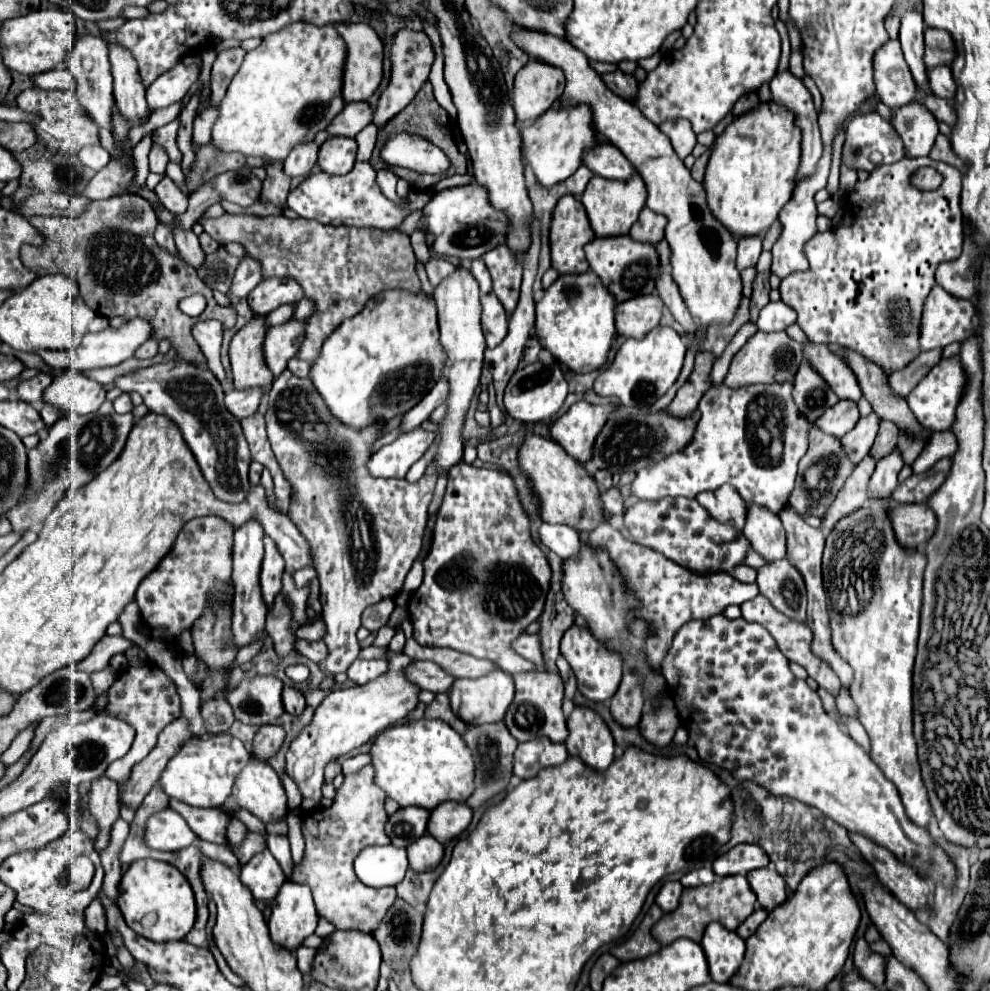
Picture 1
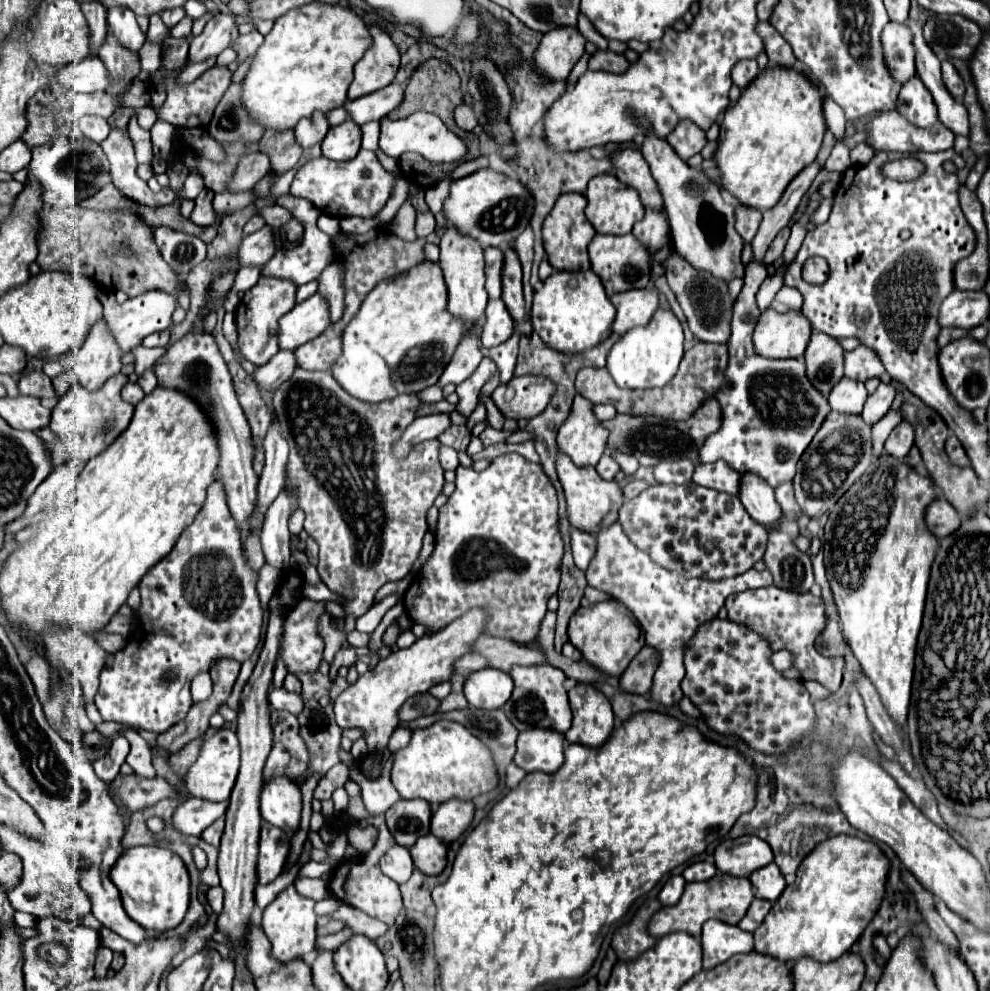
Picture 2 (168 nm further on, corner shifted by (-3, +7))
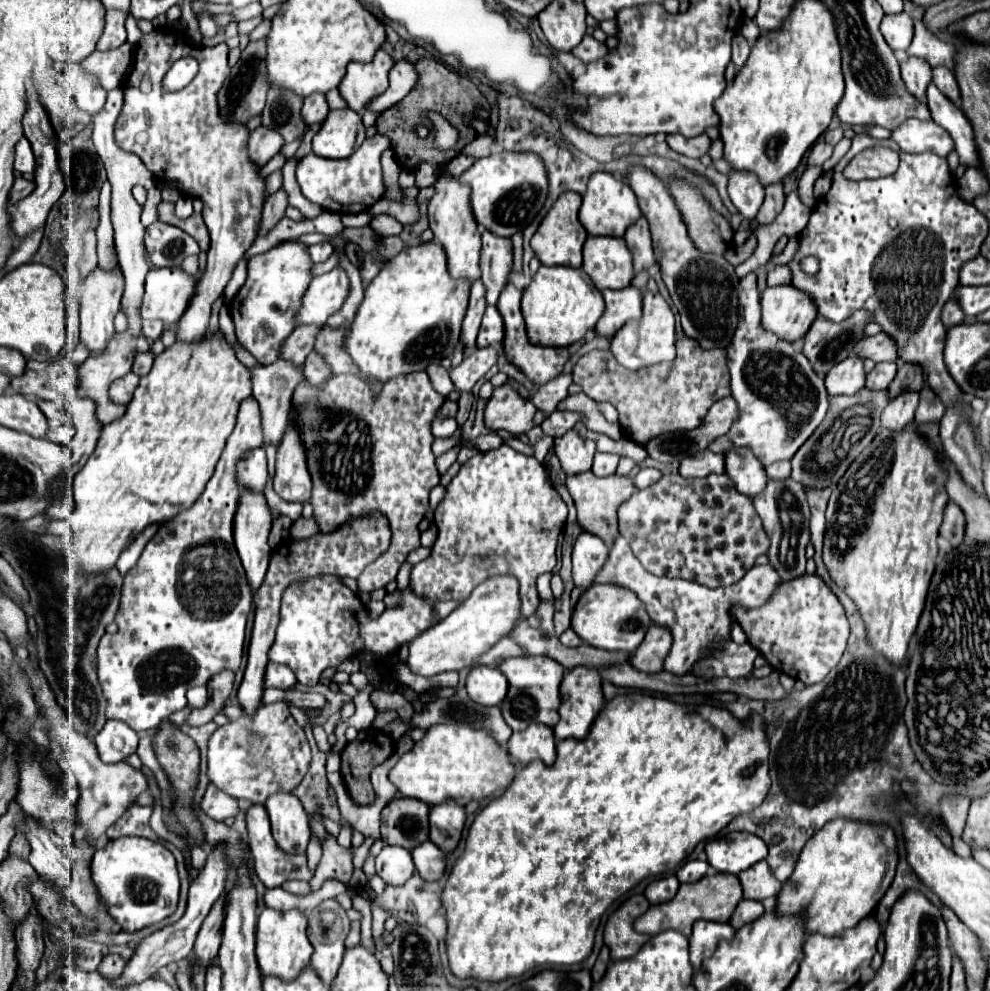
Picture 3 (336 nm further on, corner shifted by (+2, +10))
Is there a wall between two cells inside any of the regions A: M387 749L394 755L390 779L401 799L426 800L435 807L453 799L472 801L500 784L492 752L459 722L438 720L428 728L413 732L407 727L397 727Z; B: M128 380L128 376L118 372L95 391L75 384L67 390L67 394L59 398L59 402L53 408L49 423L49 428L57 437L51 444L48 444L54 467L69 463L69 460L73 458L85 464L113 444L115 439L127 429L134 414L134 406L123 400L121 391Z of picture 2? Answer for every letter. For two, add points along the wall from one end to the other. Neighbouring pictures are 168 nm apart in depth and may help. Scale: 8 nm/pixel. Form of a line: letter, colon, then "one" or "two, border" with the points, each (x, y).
A: two, border (412, 732), (408, 744), (393, 754)
B: one

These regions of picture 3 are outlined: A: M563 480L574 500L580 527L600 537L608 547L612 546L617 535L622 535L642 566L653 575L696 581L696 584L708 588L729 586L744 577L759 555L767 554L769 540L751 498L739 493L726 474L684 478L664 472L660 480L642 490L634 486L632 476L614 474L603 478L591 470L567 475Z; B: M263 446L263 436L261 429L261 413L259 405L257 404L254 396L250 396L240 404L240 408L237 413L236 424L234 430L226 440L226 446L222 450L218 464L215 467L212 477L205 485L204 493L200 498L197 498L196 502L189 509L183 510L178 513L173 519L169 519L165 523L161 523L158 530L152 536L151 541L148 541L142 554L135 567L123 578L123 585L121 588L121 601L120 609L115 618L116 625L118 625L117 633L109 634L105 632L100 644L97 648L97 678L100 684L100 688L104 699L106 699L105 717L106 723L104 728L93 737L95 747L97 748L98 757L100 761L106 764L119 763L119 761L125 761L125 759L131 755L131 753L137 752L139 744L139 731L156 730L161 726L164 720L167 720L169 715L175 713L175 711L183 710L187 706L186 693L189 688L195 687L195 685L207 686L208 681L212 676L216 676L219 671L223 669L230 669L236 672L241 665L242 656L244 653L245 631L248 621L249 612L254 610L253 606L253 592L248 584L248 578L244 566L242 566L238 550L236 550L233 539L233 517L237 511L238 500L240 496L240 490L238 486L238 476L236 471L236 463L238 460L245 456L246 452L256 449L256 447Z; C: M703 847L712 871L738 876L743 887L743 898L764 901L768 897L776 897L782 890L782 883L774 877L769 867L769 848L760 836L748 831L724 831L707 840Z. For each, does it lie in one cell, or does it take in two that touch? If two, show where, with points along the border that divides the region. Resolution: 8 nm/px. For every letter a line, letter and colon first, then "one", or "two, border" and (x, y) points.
A: two, border (636, 489), (616, 510), (617, 531), (619, 533)
B: two, border (107, 720), (121, 720), (137, 731)
C: two, border (767, 860), (758, 860), (737, 875)

